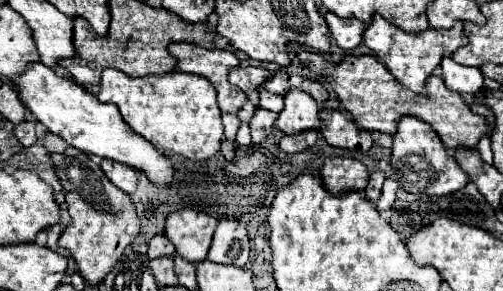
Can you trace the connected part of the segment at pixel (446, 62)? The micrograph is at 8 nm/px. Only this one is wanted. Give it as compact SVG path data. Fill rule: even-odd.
M445 57L441 61L443 67L443 79L447 87L455 93L479 93L483 87L483 75L477 67L463 67L461 63L455 63L451 57Z

